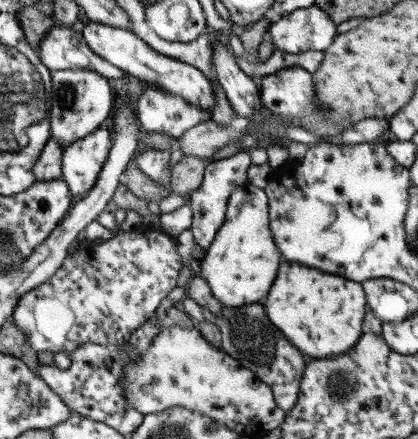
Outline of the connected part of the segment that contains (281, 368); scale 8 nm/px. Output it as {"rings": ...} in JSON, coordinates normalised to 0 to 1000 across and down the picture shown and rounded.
{"rings":[[[443,677],[438,706],[476,733],[510,733],[519,743],[531,763],[533,800],[572,825],[581,838],[608,847],[615,861],[648,884],[658,916],[672,934],[689,936],[706,925],[718,861],[725,856],[732,827],[720,811],[720,800],[696,788],[696,779],[687,779],[672,752],[644,733],[629,690],[591,690],[569,699],[533,697],[531,718],[522,722],[488,697],[471,692],[457,677]]]}

